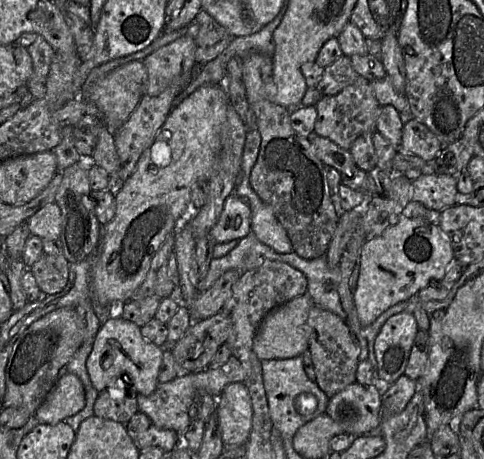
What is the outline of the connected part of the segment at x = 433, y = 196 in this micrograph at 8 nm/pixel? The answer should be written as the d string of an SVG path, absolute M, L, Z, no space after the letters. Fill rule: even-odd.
M422 174L412 184L412 201L423 204L426 208L442 211L456 203L457 180L452 175Z

